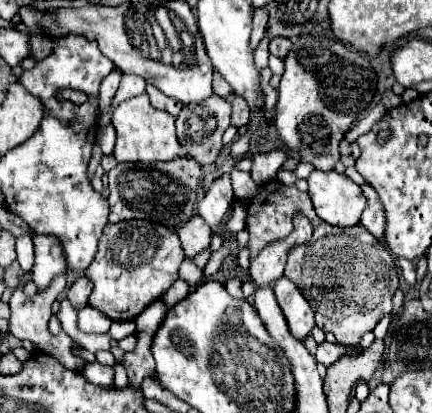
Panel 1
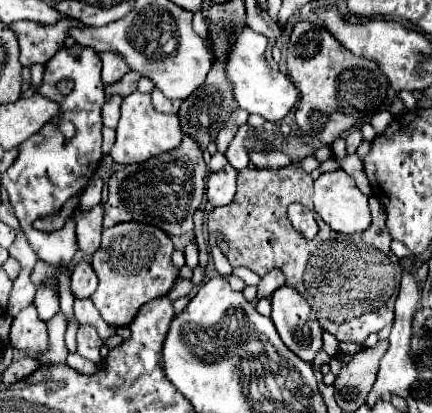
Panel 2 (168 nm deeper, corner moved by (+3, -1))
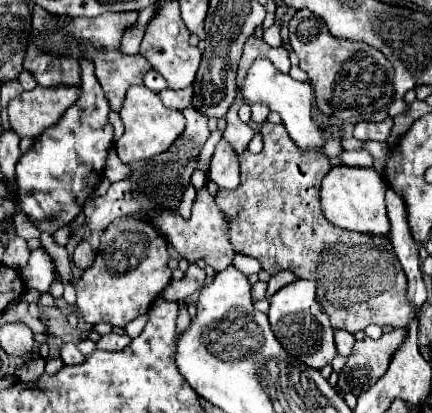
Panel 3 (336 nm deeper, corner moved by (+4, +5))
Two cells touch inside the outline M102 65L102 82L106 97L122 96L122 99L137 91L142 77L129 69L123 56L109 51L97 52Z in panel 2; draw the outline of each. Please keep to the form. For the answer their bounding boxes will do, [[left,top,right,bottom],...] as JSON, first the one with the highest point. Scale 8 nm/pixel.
[[97,51,130,85],[104,70,142,99]]

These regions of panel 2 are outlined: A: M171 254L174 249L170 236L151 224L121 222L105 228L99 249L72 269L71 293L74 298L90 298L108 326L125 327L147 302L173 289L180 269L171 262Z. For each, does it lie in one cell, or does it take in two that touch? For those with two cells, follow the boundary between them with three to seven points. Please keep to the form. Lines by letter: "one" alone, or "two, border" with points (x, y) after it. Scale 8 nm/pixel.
A: two, border (89, 258), (88, 260), (97, 278), (97, 286), (90, 297)

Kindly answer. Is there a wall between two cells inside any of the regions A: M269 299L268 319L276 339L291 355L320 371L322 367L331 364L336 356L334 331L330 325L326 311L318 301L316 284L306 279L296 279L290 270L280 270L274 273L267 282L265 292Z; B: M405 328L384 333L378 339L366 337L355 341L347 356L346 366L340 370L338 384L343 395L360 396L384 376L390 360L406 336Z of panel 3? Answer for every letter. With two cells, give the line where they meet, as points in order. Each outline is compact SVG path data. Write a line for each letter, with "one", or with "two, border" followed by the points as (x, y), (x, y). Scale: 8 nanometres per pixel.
A: two, border (296, 279), (281, 287), (269, 299)
B: one

